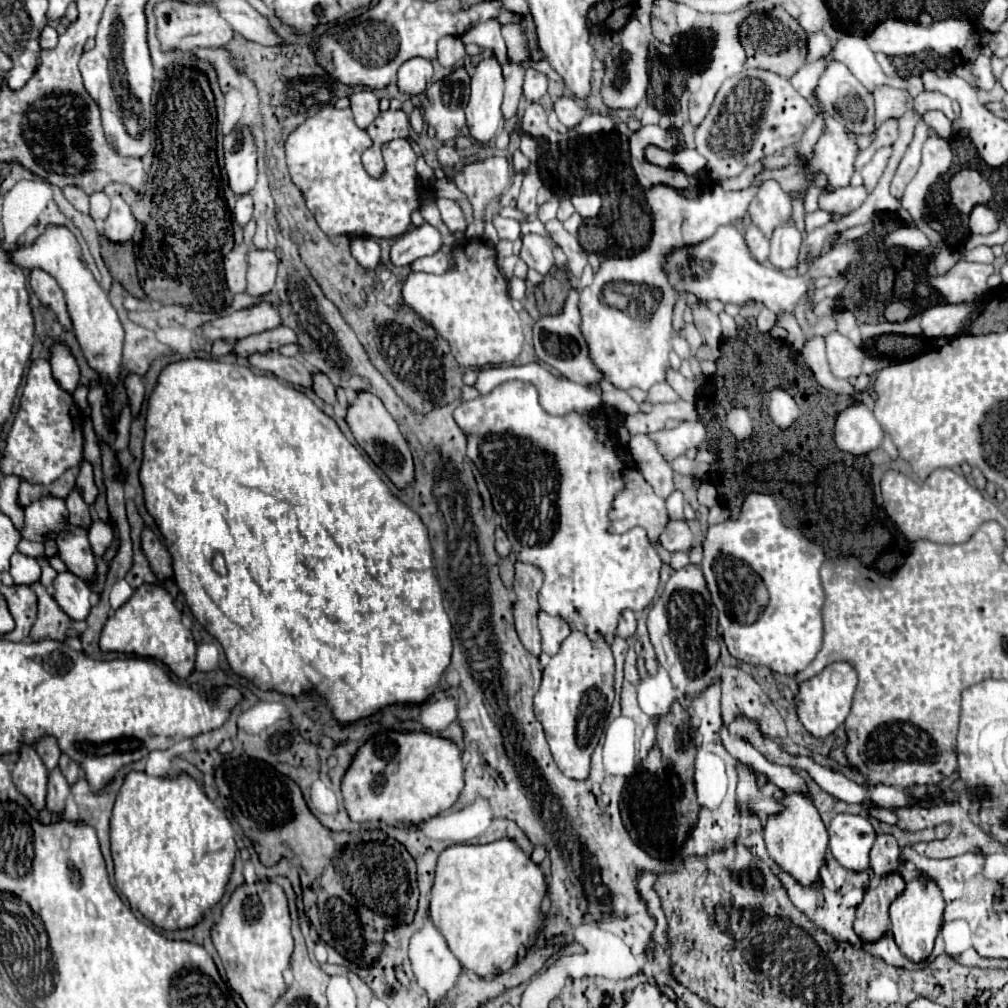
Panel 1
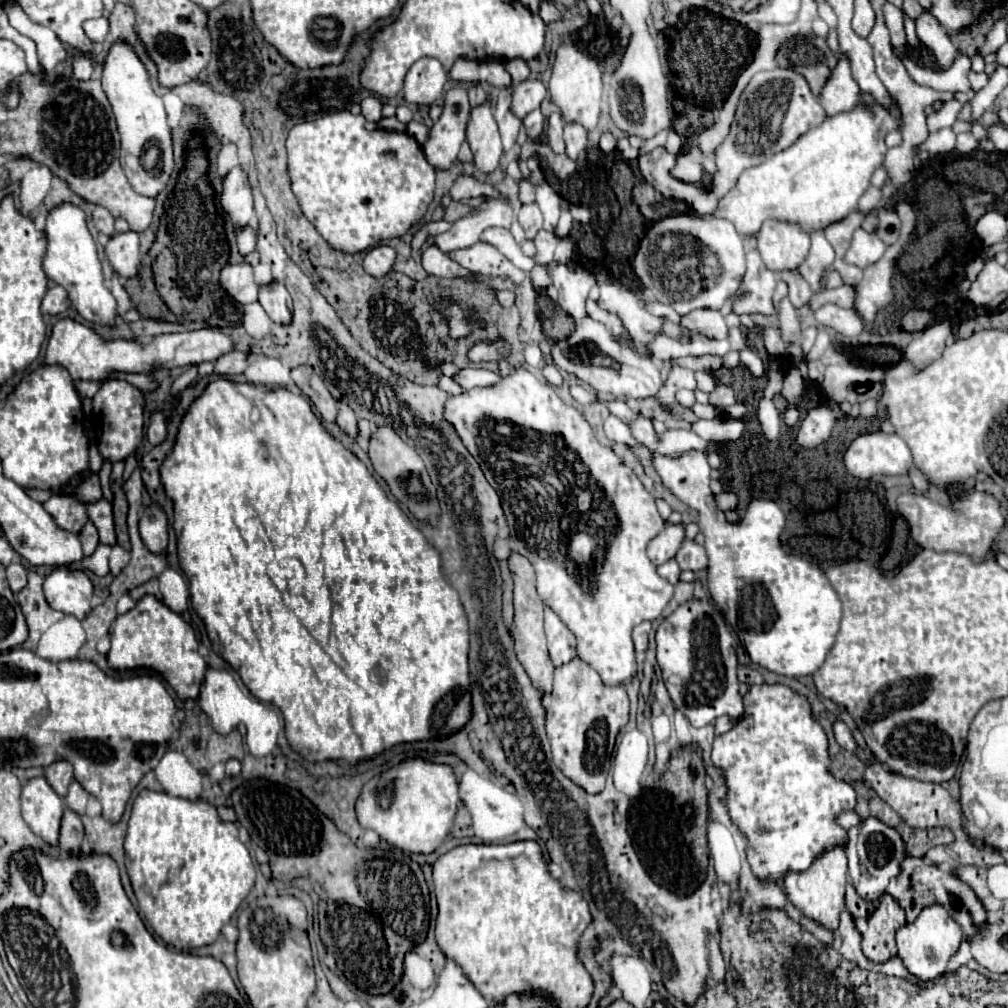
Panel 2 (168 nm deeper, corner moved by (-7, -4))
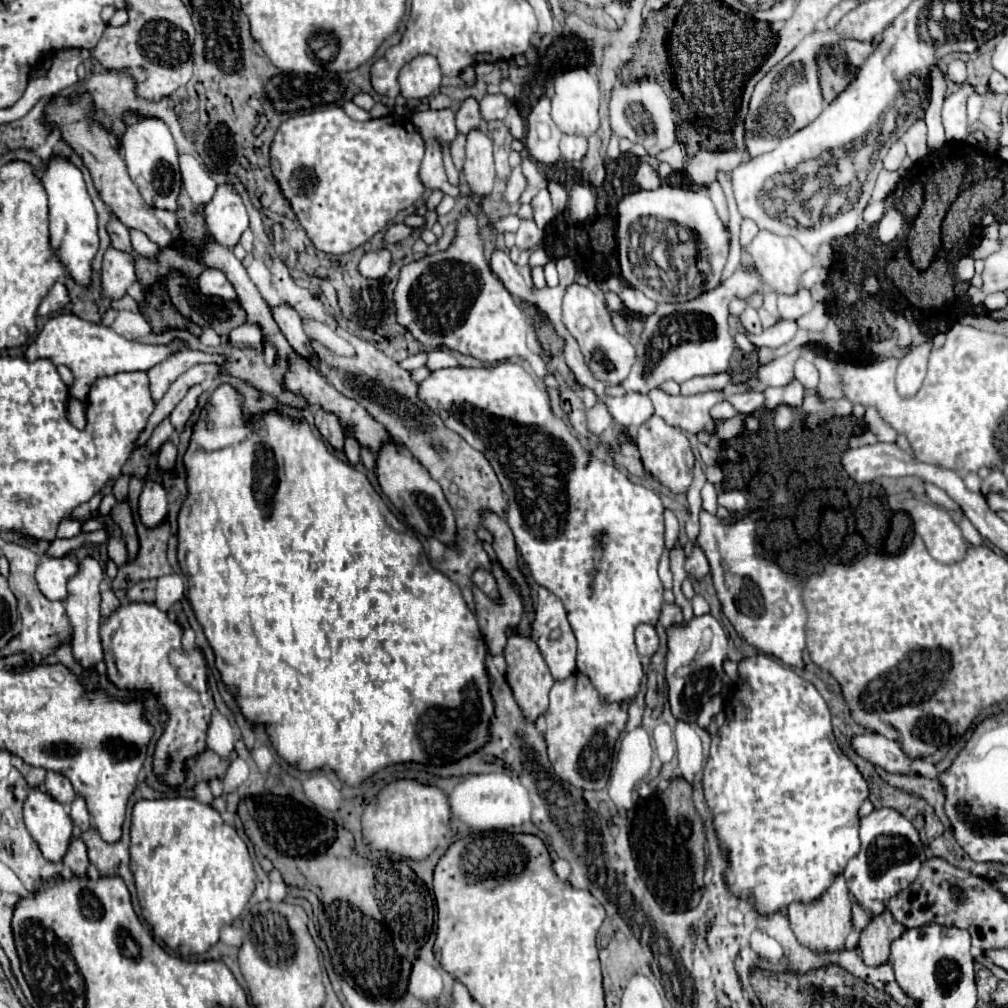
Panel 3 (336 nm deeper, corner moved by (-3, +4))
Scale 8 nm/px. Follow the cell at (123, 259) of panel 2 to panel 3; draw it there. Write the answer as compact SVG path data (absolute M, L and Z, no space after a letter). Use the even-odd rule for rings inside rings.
M112 246L104 254L102 264L102 298L118 300L126 294L126 290L136 282L134 260L130 254L114 250Z

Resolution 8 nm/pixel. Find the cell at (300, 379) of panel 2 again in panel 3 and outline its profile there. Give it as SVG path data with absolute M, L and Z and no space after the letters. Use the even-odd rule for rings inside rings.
M322 408L314 410L314 424L320 432L320 436L336 450L344 450L344 434L338 418L330 412L324 412Z

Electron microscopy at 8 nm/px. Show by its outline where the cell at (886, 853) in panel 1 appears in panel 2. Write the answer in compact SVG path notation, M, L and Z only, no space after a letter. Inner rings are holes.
M906 856L906 860L902 860L902 872L894 880L890 880L886 892L900 902L900 906L906 912L908 922L914 922L916 916L920 914L920 910L924 906L930 906L930 904L942 904L942 906L946 906L946 910L952 914L952 918L960 924L964 936L972 936L976 932L976 928L982 926L984 920L986 920L984 908L978 902L978 898L974 896L972 888L966 886L956 876L952 876L950 872L944 872L938 866L926 862L924 858Z

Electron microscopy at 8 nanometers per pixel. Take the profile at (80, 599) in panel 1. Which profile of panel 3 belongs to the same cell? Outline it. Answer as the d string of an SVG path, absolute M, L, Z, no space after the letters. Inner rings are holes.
M46 558L36 568L36 582L40 592L48 600L64 600L66 598L66 582L70 576L78 572L78 566L72 558Z

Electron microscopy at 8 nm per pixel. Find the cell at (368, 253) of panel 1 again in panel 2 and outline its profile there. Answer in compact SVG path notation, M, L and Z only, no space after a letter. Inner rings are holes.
M376 246L376 248L368 250L368 254L364 258L364 270L368 274L372 274L374 278L382 278L390 272L394 258L396 258L396 252L390 246Z

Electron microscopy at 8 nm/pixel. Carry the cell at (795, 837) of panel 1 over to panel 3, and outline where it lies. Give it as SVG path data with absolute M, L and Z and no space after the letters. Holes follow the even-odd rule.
M842 876L834 880L834 884L824 892L824 896L812 904L790 904L788 906L790 928L796 934L798 942L810 948L816 954L838 952L844 948L844 940L852 930L852 912L850 912L850 896Z

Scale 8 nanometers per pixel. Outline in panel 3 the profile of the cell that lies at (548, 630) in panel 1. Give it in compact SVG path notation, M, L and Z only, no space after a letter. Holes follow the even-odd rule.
M544 586L538 588L538 608L536 608L534 624L532 624L532 638L538 644L538 648L542 652L542 658L548 664L556 682L562 682L562 680L570 678L576 672L576 638L574 638L572 628L568 624L566 610L564 610L560 598L556 598Z

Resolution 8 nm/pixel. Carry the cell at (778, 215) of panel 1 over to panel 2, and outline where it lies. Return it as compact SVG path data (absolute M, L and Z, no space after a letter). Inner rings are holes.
M766 220L756 234L756 246L766 266L774 272L798 268L810 250L810 234L794 222Z

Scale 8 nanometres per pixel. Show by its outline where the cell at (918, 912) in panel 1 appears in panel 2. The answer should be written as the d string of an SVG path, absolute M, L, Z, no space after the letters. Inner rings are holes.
M934 904L930 908L924 908L918 920L898 928L896 946L898 946L898 956L914 976L918 976L920 980L934 980L938 974L946 972L946 964L952 958L952 954L956 954L962 938L964 934L950 916L950 912L946 912L946 908L942 908L940 904Z

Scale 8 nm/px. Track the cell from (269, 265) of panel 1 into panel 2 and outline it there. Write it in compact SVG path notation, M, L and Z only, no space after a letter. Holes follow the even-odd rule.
M270 282L260 286L258 302L274 322L288 322L292 316L292 298L284 284Z

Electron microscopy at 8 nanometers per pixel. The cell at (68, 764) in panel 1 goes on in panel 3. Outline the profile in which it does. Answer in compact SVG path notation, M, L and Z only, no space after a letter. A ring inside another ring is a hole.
M80 796L70 804L70 818L72 818L72 822L78 826L80 832L84 832L86 828L92 828L92 824L90 824L90 814L88 814L88 810L86 810L86 802L84 802Z

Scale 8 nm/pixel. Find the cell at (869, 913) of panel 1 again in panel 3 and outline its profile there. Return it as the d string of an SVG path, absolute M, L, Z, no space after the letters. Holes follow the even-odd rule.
M886 910L882 916L874 916L870 924L860 934L858 950L862 954L862 960L866 966L882 966L888 962L890 956L890 944L902 936L904 926L898 924L890 910Z

